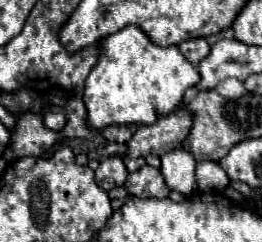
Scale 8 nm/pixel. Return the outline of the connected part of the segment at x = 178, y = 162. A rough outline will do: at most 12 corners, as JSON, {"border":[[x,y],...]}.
{"border":[[177,148],[161,156],[169,190],[191,196],[197,190],[195,158]]}

